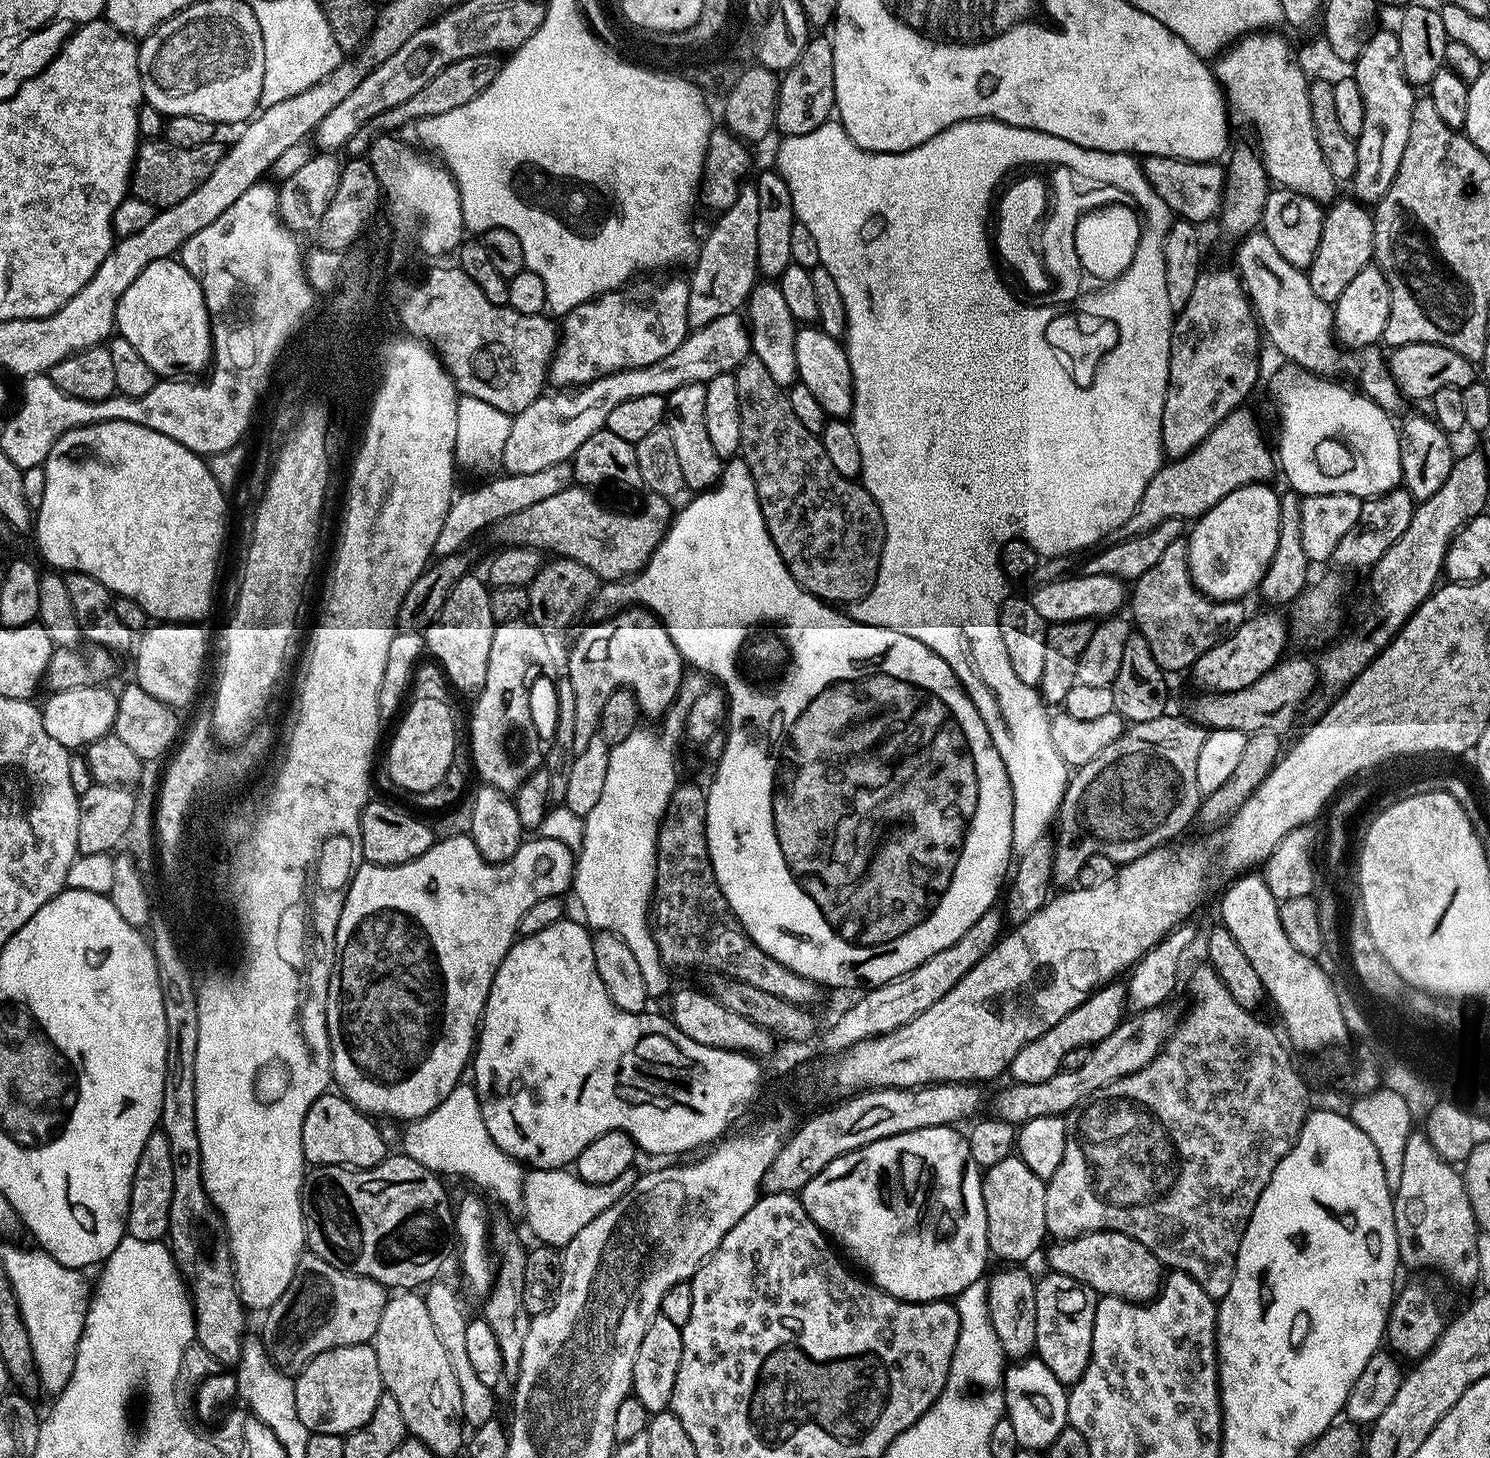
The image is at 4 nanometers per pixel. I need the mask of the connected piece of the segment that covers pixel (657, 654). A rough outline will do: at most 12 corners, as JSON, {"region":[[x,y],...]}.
{"region":[[647,608],[589,623],[568,656],[578,753],[607,696],[660,718],[686,671]]}

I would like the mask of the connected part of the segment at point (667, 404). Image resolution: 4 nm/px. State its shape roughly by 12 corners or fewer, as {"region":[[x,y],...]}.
{"region":[[704,384],[664,402],[685,489],[713,487],[722,461],[706,431]]}

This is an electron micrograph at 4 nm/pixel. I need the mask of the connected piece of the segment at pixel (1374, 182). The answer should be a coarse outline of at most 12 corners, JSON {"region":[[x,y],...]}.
{"region":[[1373,31],[1354,61],[1366,122],[1351,195],[1388,196],[1418,99],[1399,35]]}

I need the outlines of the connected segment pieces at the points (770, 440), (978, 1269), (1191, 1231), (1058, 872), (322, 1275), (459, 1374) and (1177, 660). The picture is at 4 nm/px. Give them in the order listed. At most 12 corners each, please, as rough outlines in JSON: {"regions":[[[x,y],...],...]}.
{"regions":[[[749,354],[740,452],[784,565],[847,606],[884,519]],[[967,1135],[834,1158],[799,1198],[871,1283],[948,1300],[990,1261]],[[1192,1013],[1067,1113],[1048,1236],[1220,1301],[1310,1111],[1270,1025]],[[1165,714],[1075,769],[1052,875],[1129,864],[1197,819],[1206,732]],[[301,1255],[263,1313],[285,1374],[331,1348],[366,1344],[384,1285]],[[448,1284],[423,1289],[430,1322],[446,1349],[462,1419],[475,1430],[497,1415],[496,1392],[470,1363],[460,1296]],[[1170,542],[1131,585],[1130,620],[1166,674],[1246,619],[1196,589]]]}

